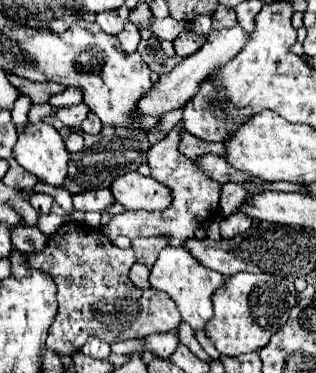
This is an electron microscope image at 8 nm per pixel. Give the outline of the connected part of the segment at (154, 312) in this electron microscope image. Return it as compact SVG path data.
M66 222L50 236L46 248L28 254L26 262L30 268L50 274L58 288L58 314L46 338L46 348L58 356L80 352L90 336L114 344L160 330L174 330L180 322L180 312L166 292L154 288L144 290L132 284L128 272L136 262L134 252L120 250L86 224Z

